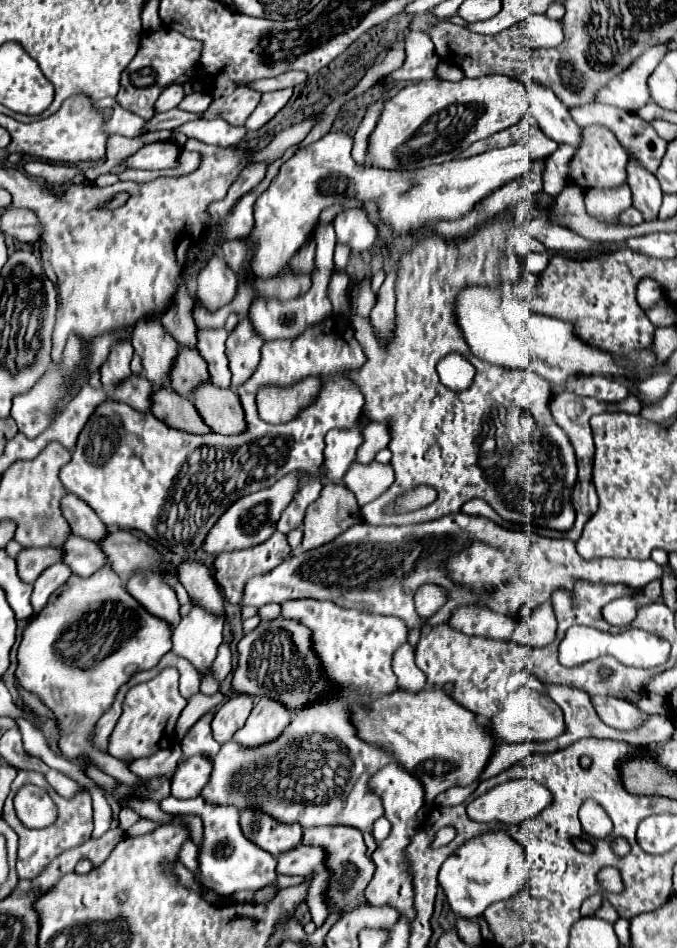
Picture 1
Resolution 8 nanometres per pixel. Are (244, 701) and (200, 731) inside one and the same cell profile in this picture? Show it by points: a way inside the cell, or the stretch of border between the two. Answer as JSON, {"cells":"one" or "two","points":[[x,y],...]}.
{"cells":"two","points":[[215,710],[216,714],[214,720],[212,721],[212,733],[215,737],[215,740],[219,742],[220,745]]}

